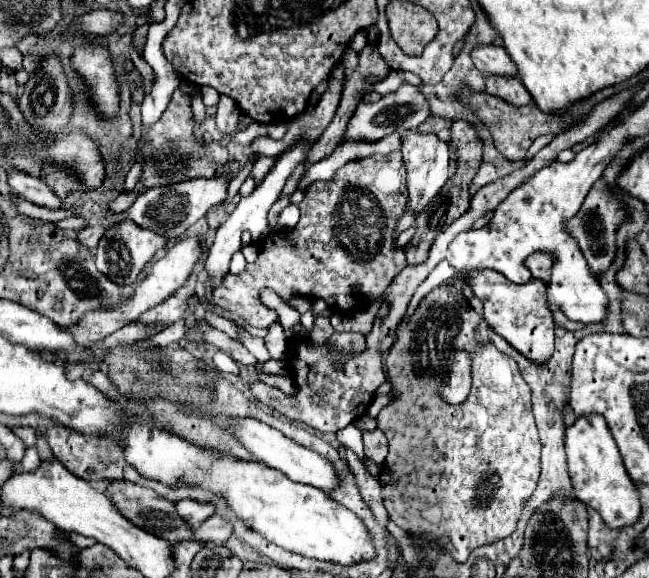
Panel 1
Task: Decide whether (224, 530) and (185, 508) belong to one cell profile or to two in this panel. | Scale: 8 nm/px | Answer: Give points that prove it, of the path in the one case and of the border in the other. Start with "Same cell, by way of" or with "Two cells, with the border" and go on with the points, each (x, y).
Two cells, with the border (194, 529), (197, 529), (201, 525), (201, 522), (204, 522), (205, 520), (207, 520), (207, 518), (210, 518), (215, 513)

